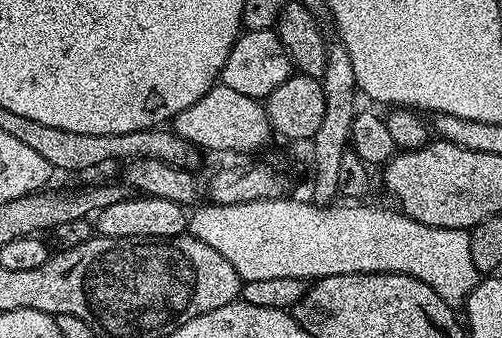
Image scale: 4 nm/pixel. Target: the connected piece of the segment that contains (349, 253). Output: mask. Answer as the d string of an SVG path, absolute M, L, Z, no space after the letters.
M288 199L255 200L241 204L201 203L193 207L187 217L187 235L218 250L218 254L222 254L222 258L226 258L226 262L238 270L241 281L298 278L308 282L321 276L349 276L355 272L397 272L426 282L430 290L453 306L463 305L477 286L478 273L474 258L470 258L472 234L469 229L431 228L429 224L411 220L399 210L391 212L388 208L359 208L360 204L356 202L349 203L349 208L338 208L317 207L312 202L303 204L300 200Z

